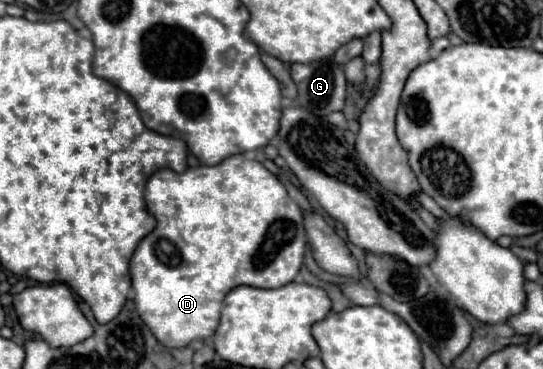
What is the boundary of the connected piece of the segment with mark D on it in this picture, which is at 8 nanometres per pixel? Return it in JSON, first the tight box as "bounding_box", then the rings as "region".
{"bounding_box":[129,154,305,348],"region":[[[235,154],[217,166],[187,168],[177,174],[169,168],[157,170],[145,186],[145,202],[157,226],[147,234],[129,264],[135,290],[135,308],[145,326],[167,348],[185,348],[193,340],[215,334],[225,294],[241,284],[255,288],[279,288],[295,280],[305,254],[303,212],[289,198],[283,182],[261,162]]]}

